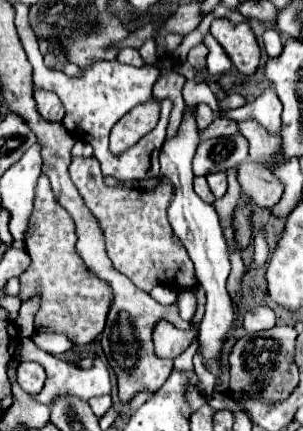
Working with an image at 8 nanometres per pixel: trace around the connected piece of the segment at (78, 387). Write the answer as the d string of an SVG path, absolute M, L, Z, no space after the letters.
M21 339L19 341L17 355L19 355L21 361L37 361L47 371L47 383L45 383L43 391L39 395L35 395L35 399L39 403L51 405L53 397L57 397L57 395L75 395L75 397L87 397L87 399L91 399L91 397L97 397L97 395L103 395L103 393L111 393L109 371L107 371L107 367L103 365L103 361L99 357L93 357L93 367L91 369L81 371L81 369L73 367L73 365L65 365L65 361L59 361L55 355L49 355L45 351L41 351L31 339Z

